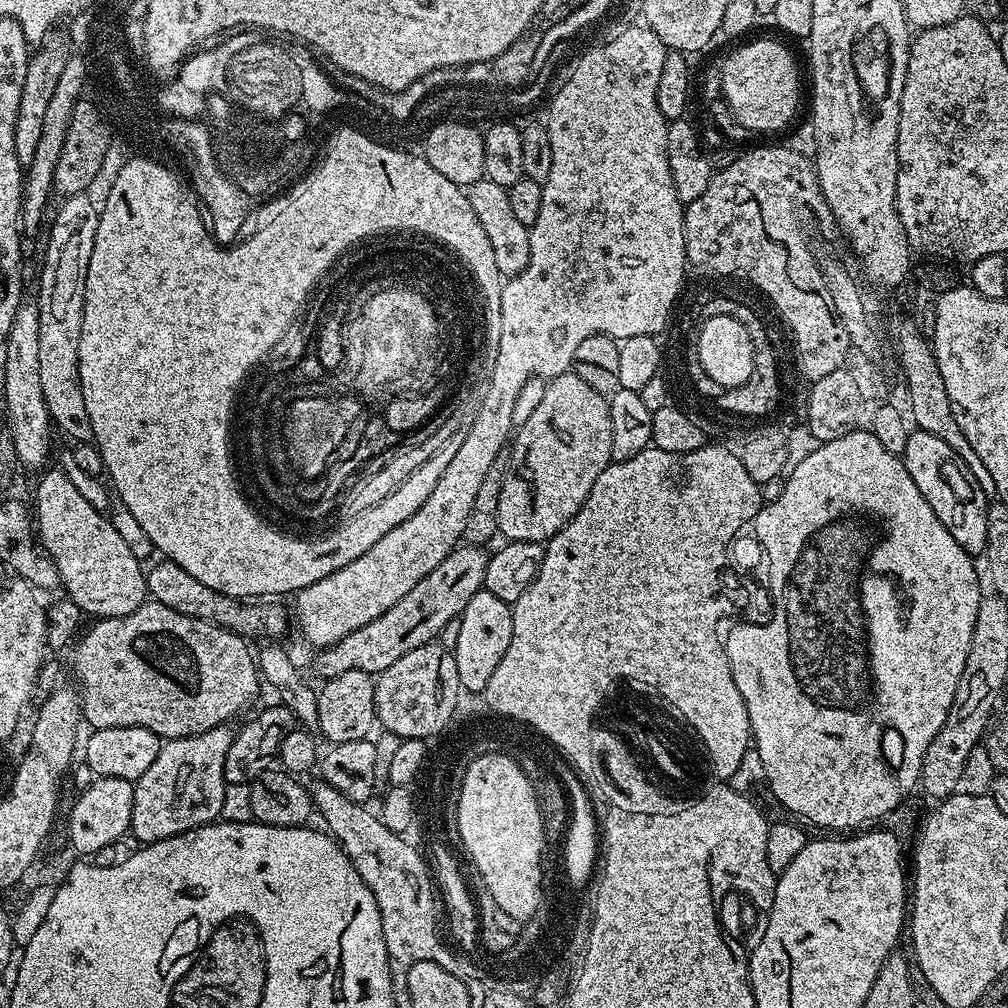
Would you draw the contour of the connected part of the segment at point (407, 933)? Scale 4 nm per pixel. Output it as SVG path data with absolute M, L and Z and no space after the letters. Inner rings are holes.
M319 782L319 784L311 785L310 791L312 793L312 802L317 813L320 812L324 815L324 820L328 825L326 825L327 831L331 833L334 837L337 844L340 845L341 848L344 849L344 853L348 856L348 861L354 866L354 870L358 870L358 874L362 878L364 882L366 882L366 886L369 890L372 891L374 894L374 898L378 902L378 914L382 914L382 934L386 938L386 950L388 951L388 961L390 962L390 970L392 974L398 974L398 976L392 976L392 980L398 980L398 982L392 982L392 984L402 984L402 980L404 980L404 972L408 970L408 966L414 962L414 958L440 958L444 951L449 948L449 945L445 943L445 941L440 941L440 936L436 933L436 912L438 916L438 896L437 893L434 891L434 880L433 877L430 875L430 868L429 865L426 863L424 865L424 860L420 857L420 852L418 849L415 848L412 844L407 844L404 841L405 837L401 835L401 833L395 832L394 830L390 830L382 821L380 821L379 815L375 811L372 812L370 807L365 806L363 803L358 801L351 800L350 797L347 797L346 794L340 792L334 786L325 783Z

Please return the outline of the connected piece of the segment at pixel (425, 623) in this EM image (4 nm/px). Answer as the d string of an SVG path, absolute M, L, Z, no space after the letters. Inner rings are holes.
M480 546L453 548L441 564L434 566L434 570L430 570L430 574L426 574L426 578L422 578L422 582L418 582L418 586L414 586L406 598L394 602L386 614L374 618L374 622L346 634L346 638L323 649L316 660L321 677L337 676L354 670L378 674L386 670L386 666L394 666L402 654L410 654L410 650L418 650L418 646L433 643L439 637L442 626L457 619L466 602L482 591L489 557L489 553L484 551Z

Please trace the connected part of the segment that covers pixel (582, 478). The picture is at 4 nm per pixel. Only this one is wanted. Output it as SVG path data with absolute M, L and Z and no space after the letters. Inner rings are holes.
M574 371L563 372L560 376L553 376L547 381L548 384L544 388L544 393L540 396L540 401L532 408L532 413L524 420L524 425L517 427L514 432L514 439L510 444L510 455L508 458L508 469L504 475L502 482L502 494L498 496L498 514L496 515L496 527L499 535L505 541L517 540L518 542L538 542L544 544L558 535L565 526L574 518L574 514L578 514L578 510L586 502L586 498L590 494L590 490L594 486L594 482L598 482L598 474L602 474L602 470L606 470L608 465L613 463L610 454L610 410L608 409L608 396L605 393L594 390L592 386L582 382L582 378L578 378L578 374Z

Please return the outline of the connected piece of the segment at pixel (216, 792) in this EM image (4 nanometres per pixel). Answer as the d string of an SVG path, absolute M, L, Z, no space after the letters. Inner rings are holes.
M228 724L214 730L177 740L164 740L158 758L134 781L134 814L131 835L141 845L153 844L162 838L181 836L203 824L220 819L224 793L226 750L234 742L236 732Z

